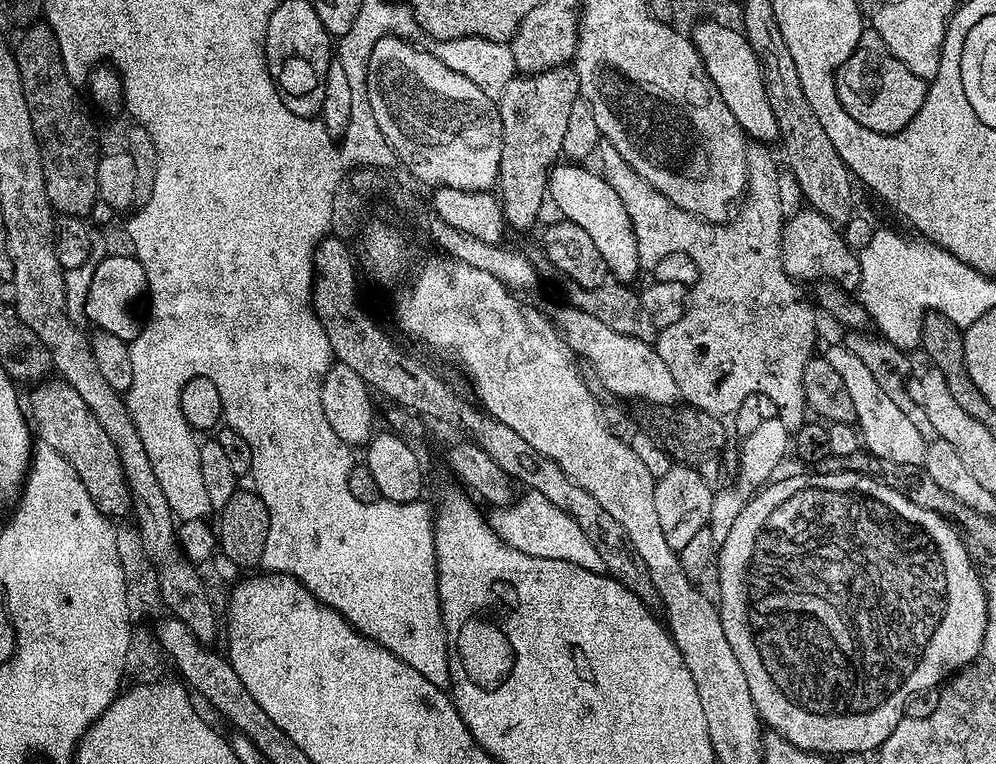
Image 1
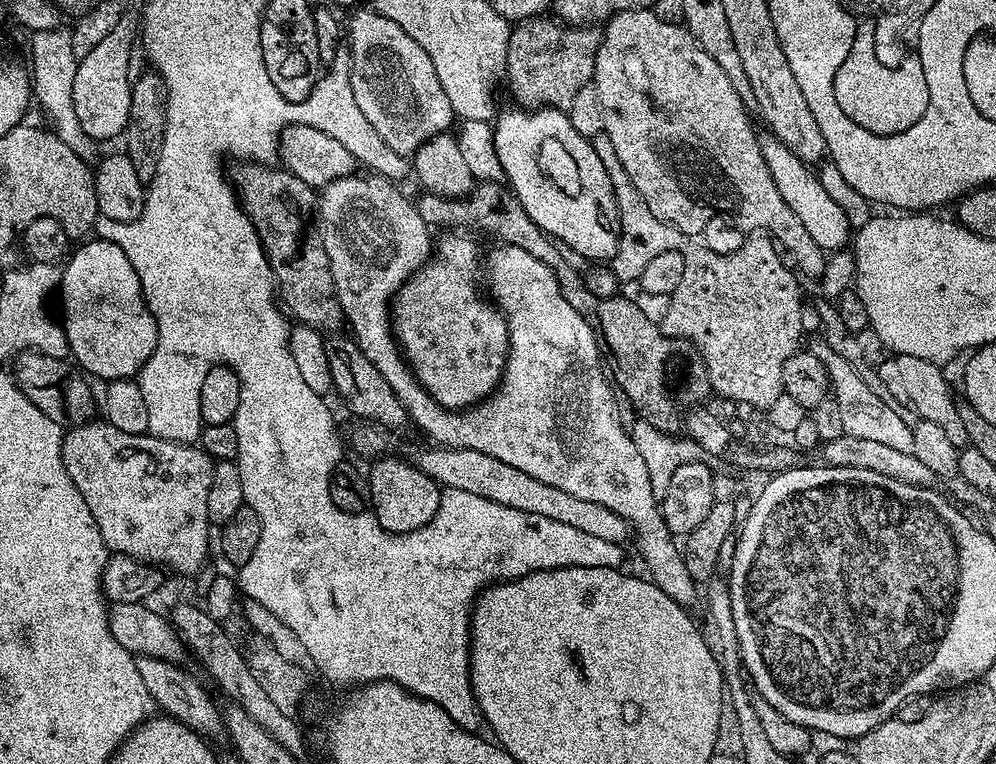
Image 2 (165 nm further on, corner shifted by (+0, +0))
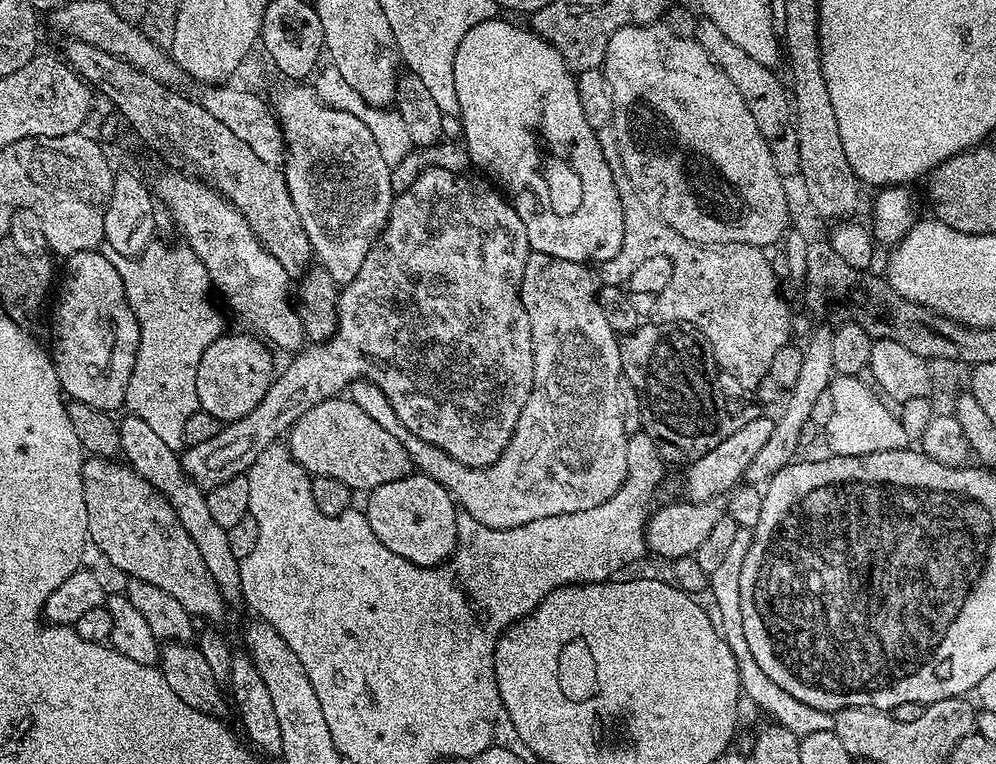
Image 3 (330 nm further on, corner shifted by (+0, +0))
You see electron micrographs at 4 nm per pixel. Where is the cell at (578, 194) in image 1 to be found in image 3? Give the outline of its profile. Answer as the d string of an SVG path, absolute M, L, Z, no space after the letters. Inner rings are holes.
M495 18L474 26L462 42L458 42L458 50L454 54L454 90L458 90L458 123L464 131L462 143L468 152L468 159L484 172L496 175L495 183L510 197L518 218L522 218L522 226L526 226L526 238L531 251L550 254L554 258L562 258L570 262L603 262L614 258L618 250L622 250L622 202L618 198L618 190L614 186L614 178L610 166L606 166L606 158L602 154L602 146L596 137L597 129L586 122L586 114L582 114L582 102L578 102L578 86L576 76L571 68L558 54L554 44L541 38L531 27L519 28L508 20Z

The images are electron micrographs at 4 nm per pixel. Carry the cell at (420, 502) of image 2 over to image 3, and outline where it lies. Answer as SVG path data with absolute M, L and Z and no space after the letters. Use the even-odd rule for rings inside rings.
M419 474L403 476L372 489L366 500L370 530L374 530L382 546L394 550L398 558L406 558L406 562L414 562L423 568L435 568L455 552L458 505L445 488L434 482L434 478Z

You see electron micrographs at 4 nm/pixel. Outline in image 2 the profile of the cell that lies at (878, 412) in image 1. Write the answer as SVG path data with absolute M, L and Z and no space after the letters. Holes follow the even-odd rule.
M812 334L806 340L807 351L814 354L826 366L828 371L828 383L831 395L836 400L839 413L842 414L842 426L845 433L854 438L870 438L874 442L883 442L886 446L891 446L894 450L912 452L914 450L914 434L912 426L902 422L898 418L893 405L888 400L878 398L874 394L855 368L846 359L842 358L833 347L827 345L827 340L822 334Z

